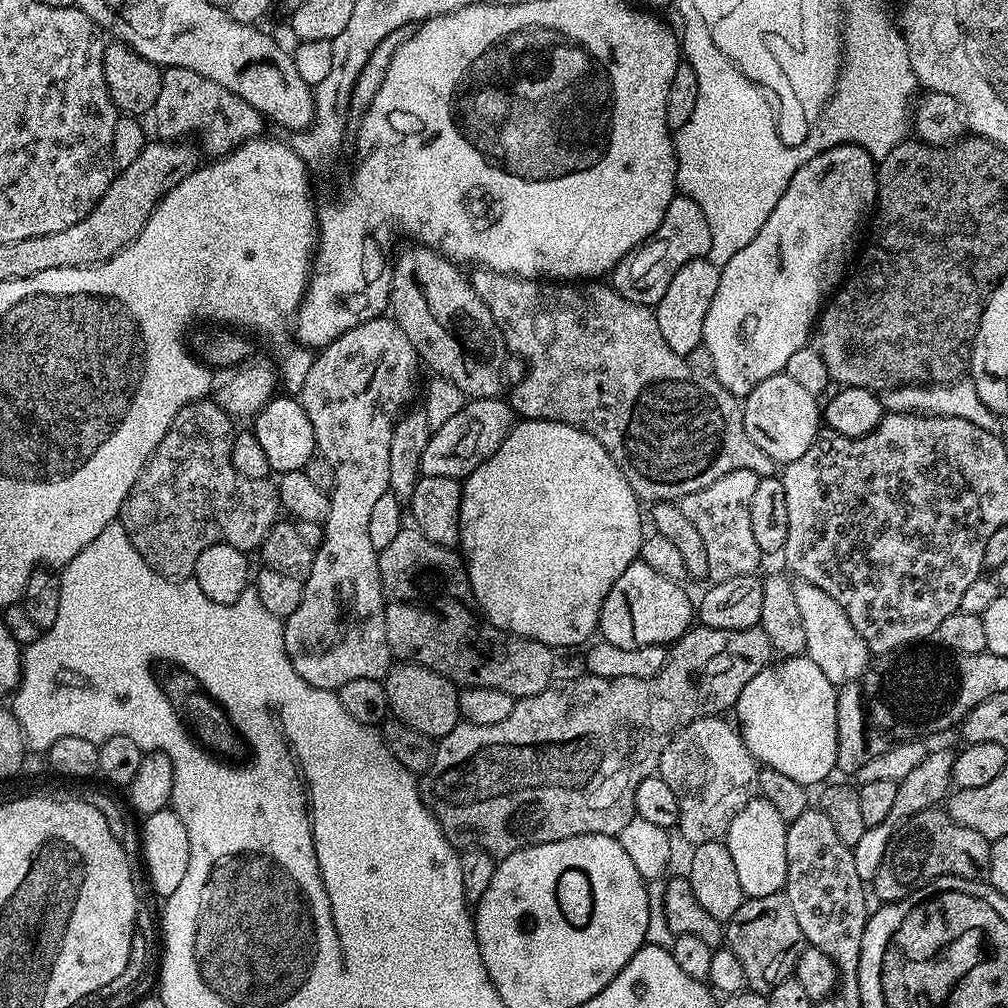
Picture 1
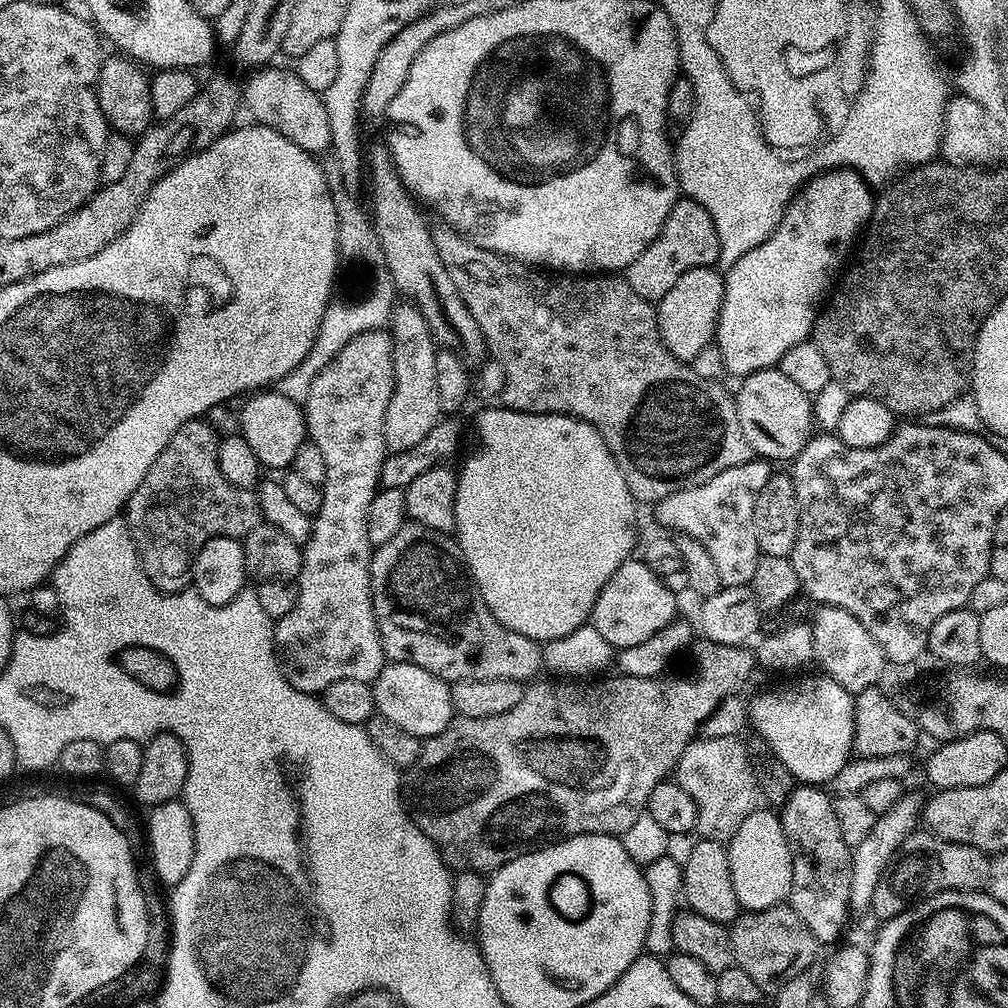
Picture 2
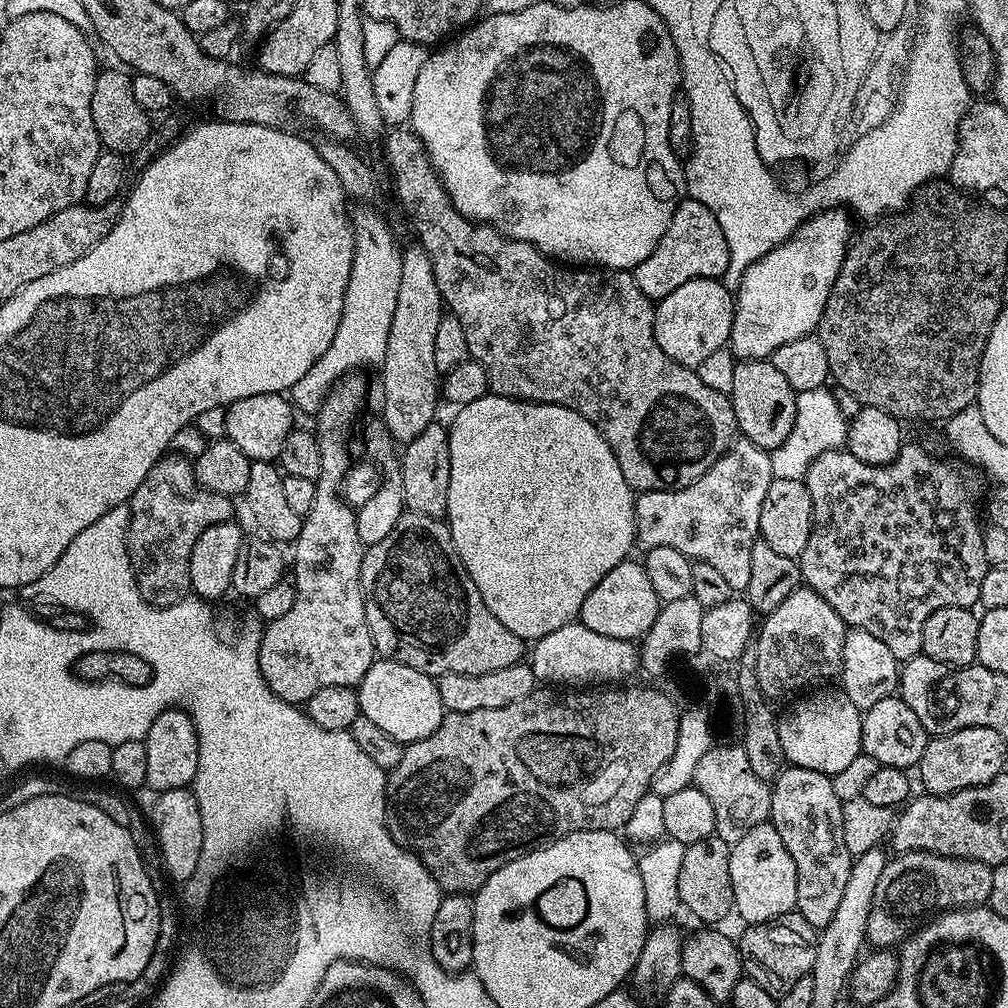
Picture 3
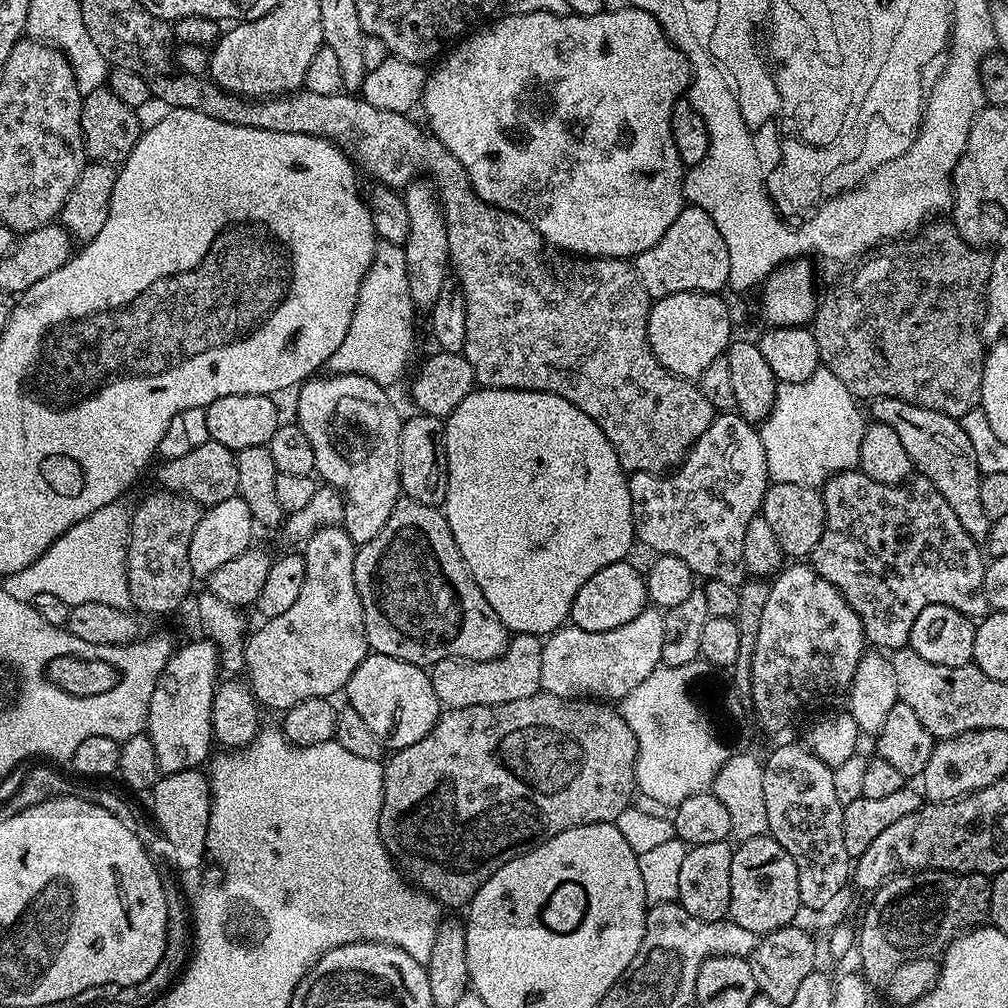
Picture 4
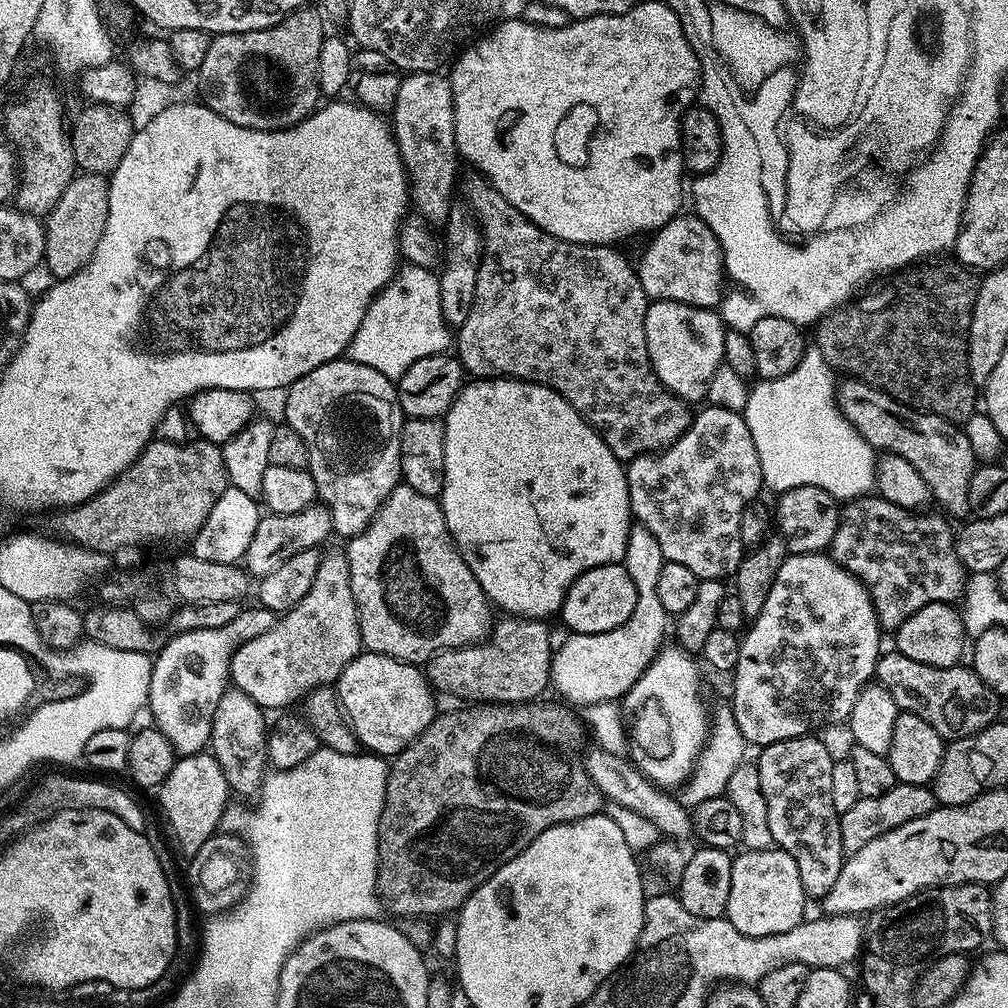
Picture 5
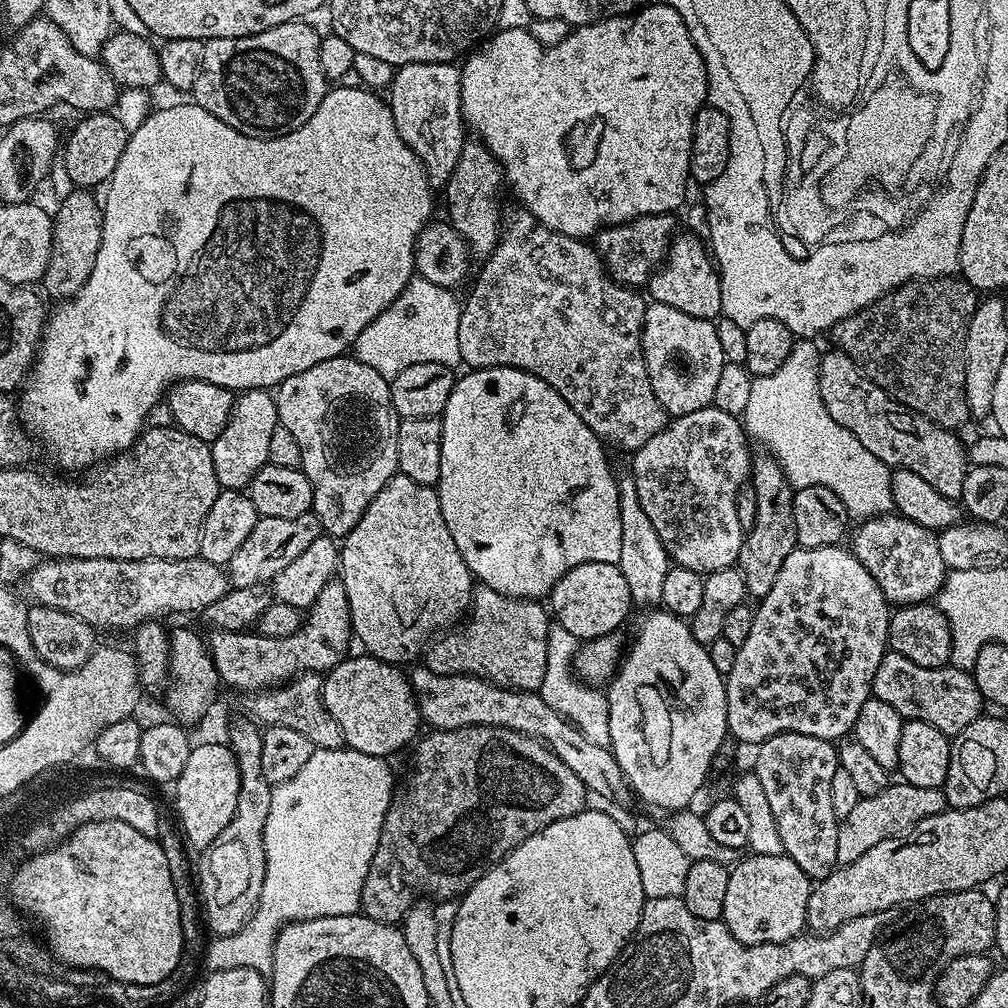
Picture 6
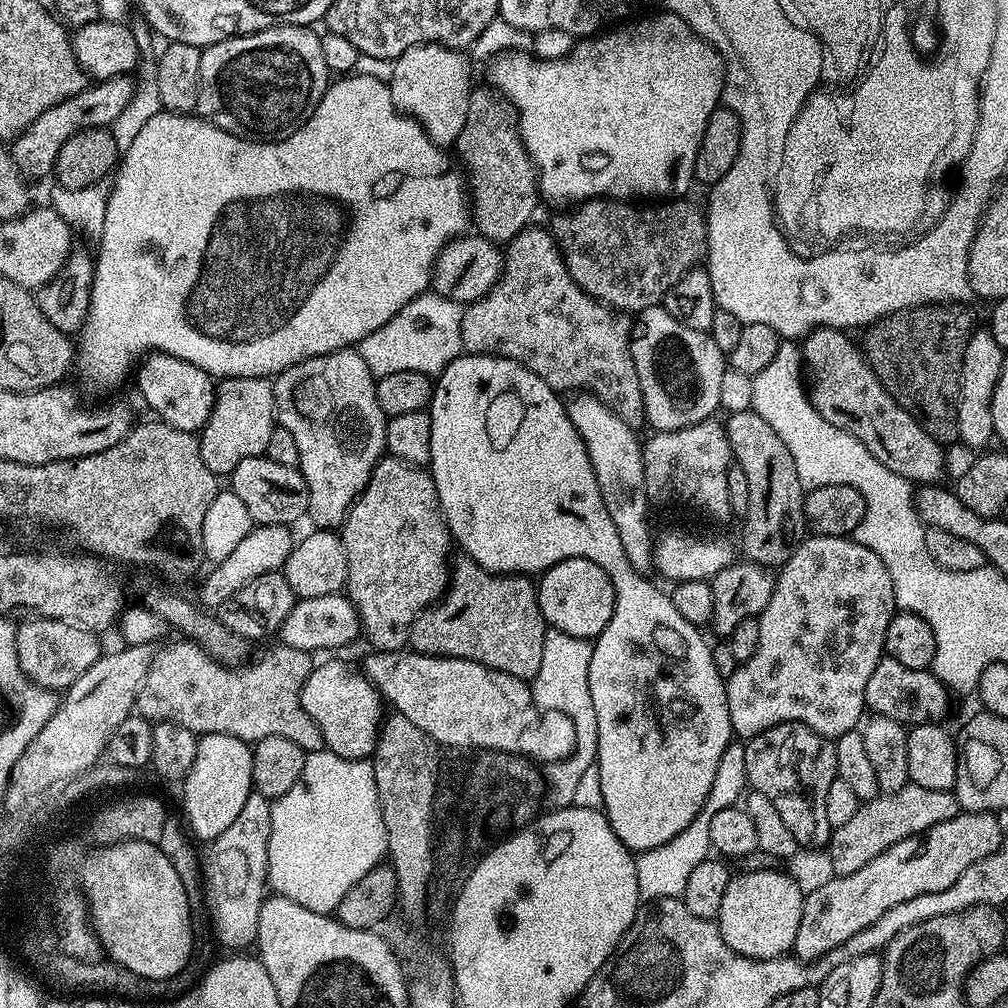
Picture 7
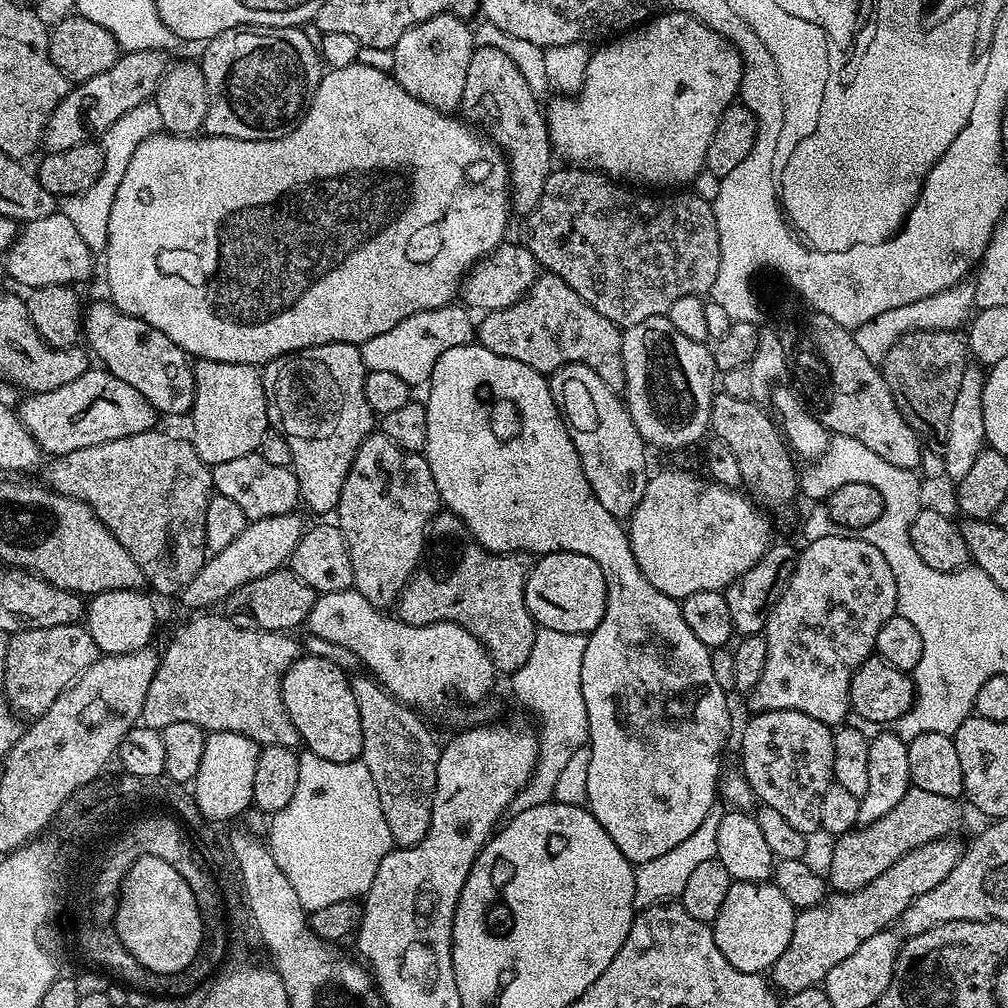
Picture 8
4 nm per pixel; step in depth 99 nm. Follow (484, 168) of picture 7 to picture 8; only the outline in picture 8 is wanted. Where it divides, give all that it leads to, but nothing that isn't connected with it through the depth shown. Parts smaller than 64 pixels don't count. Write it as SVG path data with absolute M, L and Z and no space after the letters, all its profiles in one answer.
M476 48L473 51L470 67L466 69L466 90L462 90L459 111L469 125L478 126L479 131L504 153L508 162L510 208L513 213L527 214L534 210L534 206L538 206L538 198L542 198L542 186L546 186L546 178L554 171L554 164L551 164L551 160L554 160L554 149L552 140L548 137L548 122L540 104L541 101L526 83L526 78L522 78L518 66L514 66L514 62L510 62L510 58L502 54L502 50Z

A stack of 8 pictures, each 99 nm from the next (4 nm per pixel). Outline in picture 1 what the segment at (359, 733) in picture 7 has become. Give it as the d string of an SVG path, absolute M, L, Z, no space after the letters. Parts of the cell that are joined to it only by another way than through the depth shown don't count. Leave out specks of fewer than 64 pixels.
M407 662L397 663L384 680L384 689L388 695L391 715L406 722L406 726L414 726L414 730L422 730L422 734L439 738L450 734L450 730L461 723L457 685L432 668Z

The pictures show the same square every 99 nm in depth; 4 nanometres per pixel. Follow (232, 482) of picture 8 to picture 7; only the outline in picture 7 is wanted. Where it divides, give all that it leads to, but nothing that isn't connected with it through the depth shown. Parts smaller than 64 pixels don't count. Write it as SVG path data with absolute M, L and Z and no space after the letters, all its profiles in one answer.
M266 455L254 458L242 458L238 466L234 466L230 477L230 491L238 494L238 498L250 513L253 525L286 524L295 525L295 520L304 520L308 515L308 487L299 468L281 466L278 462L270 462Z

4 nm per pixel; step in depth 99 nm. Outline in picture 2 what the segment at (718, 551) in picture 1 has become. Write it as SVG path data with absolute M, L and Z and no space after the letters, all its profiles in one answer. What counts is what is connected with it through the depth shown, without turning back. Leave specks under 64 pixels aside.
M753 458L742 466L730 466L730 470L714 474L714 478L702 482L702 486L678 490L657 500L654 505L656 520L664 527L661 529L677 528L675 531L679 535L702 542L710 558L714 558L718 578L722 578L724 587L751 585L762 555L754 535L754 502L773 475L773 465L763 458Z

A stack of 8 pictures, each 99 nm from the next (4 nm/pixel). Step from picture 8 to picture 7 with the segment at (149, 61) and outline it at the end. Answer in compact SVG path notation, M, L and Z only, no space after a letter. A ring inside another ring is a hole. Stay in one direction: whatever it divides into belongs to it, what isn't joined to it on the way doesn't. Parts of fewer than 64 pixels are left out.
M131 75L115 76L109 80L101 80L86 86L78 94L58 102L58 106L50 106L50 110L42 110L34 122L15 140L11 141L10 151L12 160L21 176L35 182L39 176L44 176L56 167L58 150L66 146L66 142L74 134L87 128L108 128L115 125L127 108L134 103L132 96L136 88L132 85ZM93 87L93 88L92 88Z

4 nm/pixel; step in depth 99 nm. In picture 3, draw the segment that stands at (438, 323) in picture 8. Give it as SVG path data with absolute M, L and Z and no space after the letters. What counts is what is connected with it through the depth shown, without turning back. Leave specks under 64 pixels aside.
M360 206L357 207L360 208L355 211L353 211L351 213L351 217L352 217L352 233L354 234L354 262L352 263L352 265L350 266L350 278L348 279L348 281L346 282L346 298L344 299L344 301L342 302L342 318L340 319L340 321L338 322L338 330L336 333L334 333L334 342L330 342L330 350L326 350L326 354L322 354L322 358L318 358L318 362L314 362L314 366L310 366L310 370L306 370L306 374L302 374L302 378L298 378L298 382L294 382L294 386L292 387L292 389L290 389L290 399L293 403L293 405L295 405L295 407L297 409L300 408L302 411L304 412L309 412L309 414L315 414L317 412L319 412L320 410L320 401L324 399L325 396L327 396L328 391L332 388L333 384L337 384L339 382L340 379L342 379L343 376L355 373L357 370L364 370L364 369L360 369L360 368L372 368L375 366L380 366L383 365L384 363L384 359L386 358L386 342L388 341L388 339L390 338L390 322L394 322L394 306L395 304L398 303L398 285L401 284L402 282L402 248L401 245L396 245L396 236L394 233L392 233L392 228L390 225L387 224L386 221L383 220L382 217L379 216L378 213L375 212L374 209L372 209L372 206Z

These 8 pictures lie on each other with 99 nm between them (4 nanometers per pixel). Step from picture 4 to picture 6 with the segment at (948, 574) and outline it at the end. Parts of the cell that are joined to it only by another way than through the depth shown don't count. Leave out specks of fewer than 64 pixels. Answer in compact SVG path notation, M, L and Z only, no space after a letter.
M899 514L875 516L857 523L851 533L850 551L870 570L889 605L922 604L931 601L943 588L950 569L938 551L938 535Z

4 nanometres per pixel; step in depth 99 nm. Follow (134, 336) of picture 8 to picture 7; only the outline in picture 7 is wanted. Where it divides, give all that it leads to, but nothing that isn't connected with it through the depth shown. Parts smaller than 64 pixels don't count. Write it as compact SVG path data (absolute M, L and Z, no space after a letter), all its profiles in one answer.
M152 352L147 358L141 359L134 372L135 380L141 398L152 411L149 413L178 430L193 434L199 433L203 428L216 401L216 384L206 370L165 352Z

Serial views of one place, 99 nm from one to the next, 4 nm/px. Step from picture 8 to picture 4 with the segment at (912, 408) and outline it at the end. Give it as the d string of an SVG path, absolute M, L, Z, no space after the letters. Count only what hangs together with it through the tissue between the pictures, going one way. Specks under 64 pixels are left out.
M932 222L921 227L919 231L909 235L903 242L888 242L879 250L873 251L863 261L865 264L849 280L834 285L829 290L828 297L825 300L823 297L819 301L816 314L810 321L810 327L818 342L821 365L828 368L830 374L834 374L834 378L838 378L838 382L842 382L842 386L846 386L846 390L850 390L850 394L855 396L857 401L871 402L882 398L898 398L902 402L910 402L914 406L922 406L926 410L938 410L938 414L959 418L977 408L980 403L986 355L986 341L980 337L980 324L984 321L984 301L988 294L992 256L984 248L973 248L971 244L967 244L958 234L955 224L951 222L936 223Z

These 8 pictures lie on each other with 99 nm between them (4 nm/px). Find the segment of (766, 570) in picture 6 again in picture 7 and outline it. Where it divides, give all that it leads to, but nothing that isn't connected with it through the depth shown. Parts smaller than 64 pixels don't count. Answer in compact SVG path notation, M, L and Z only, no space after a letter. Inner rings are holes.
M733 412L723 421L733 461L740 464L748 505L744 508L744 552L749 561L769 570L779 569L806 536L804 497L798 466L786 450L786 442L774 434L770 422L757 412ZM728 419L728 420L727 420Z

